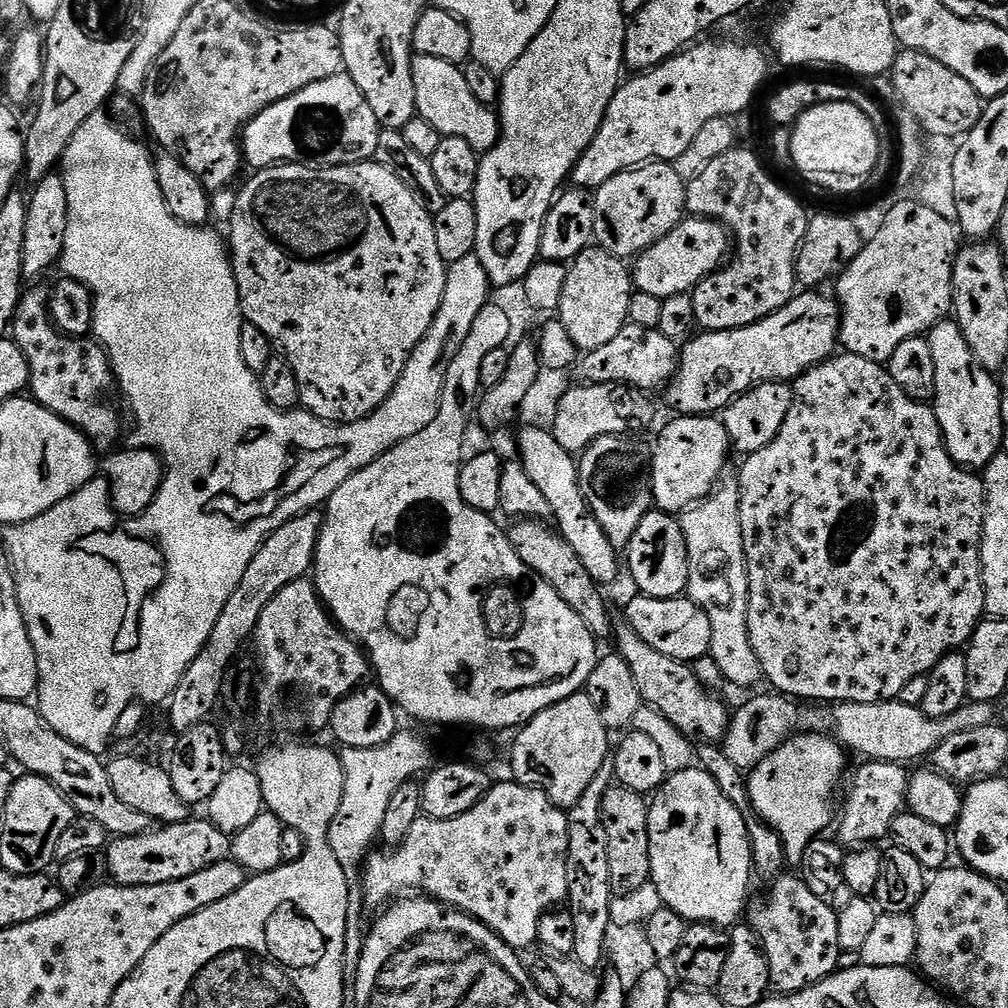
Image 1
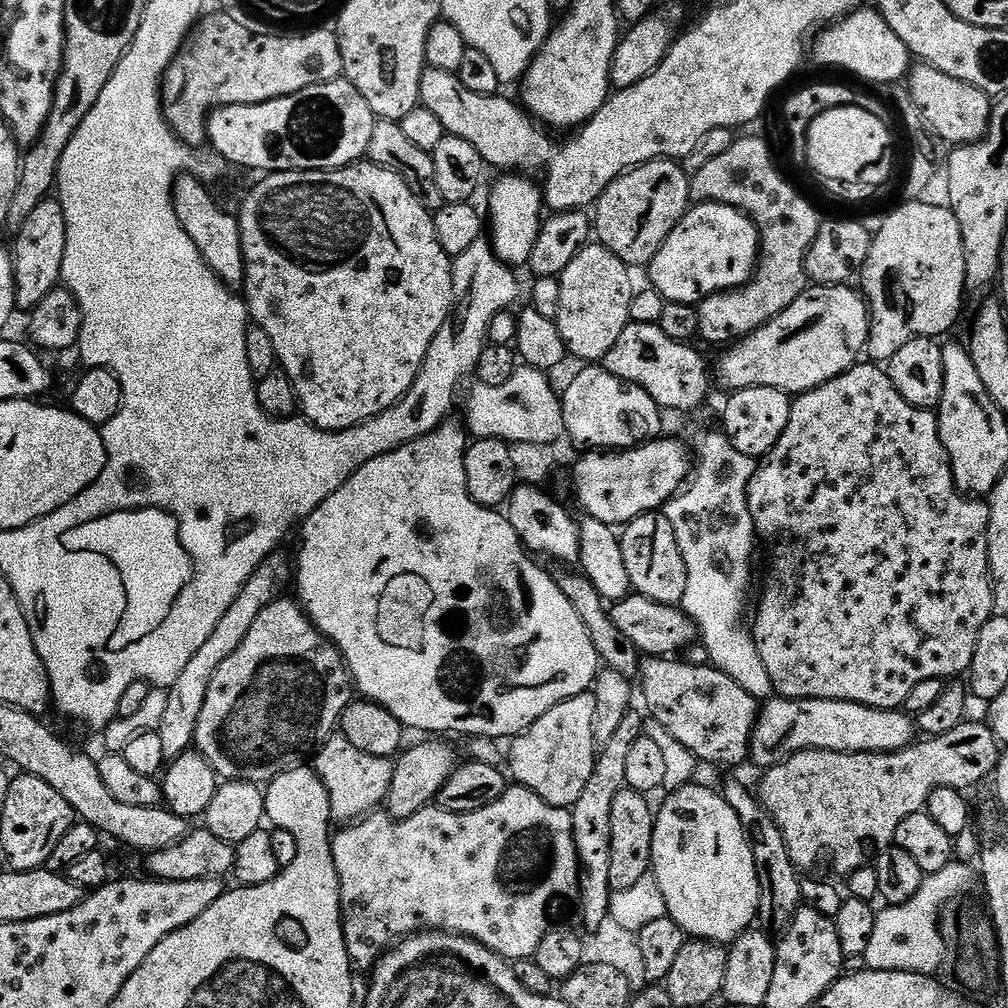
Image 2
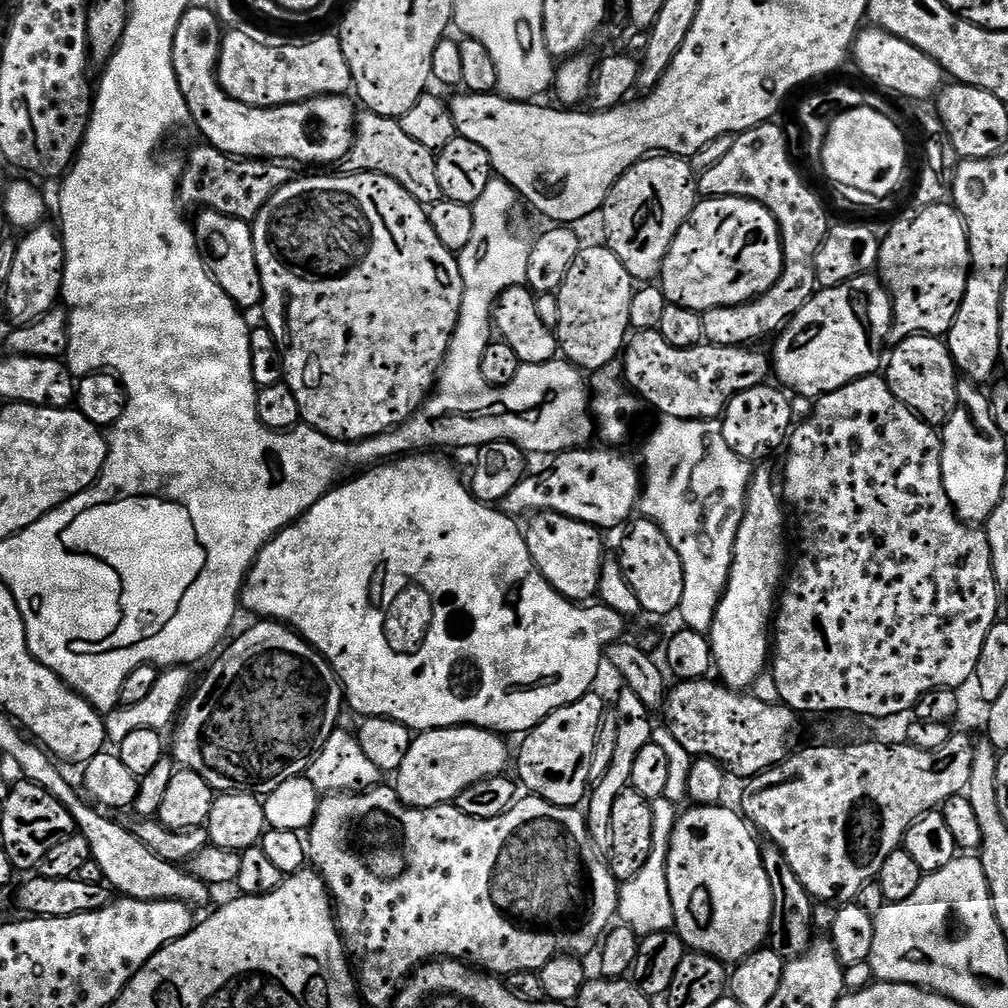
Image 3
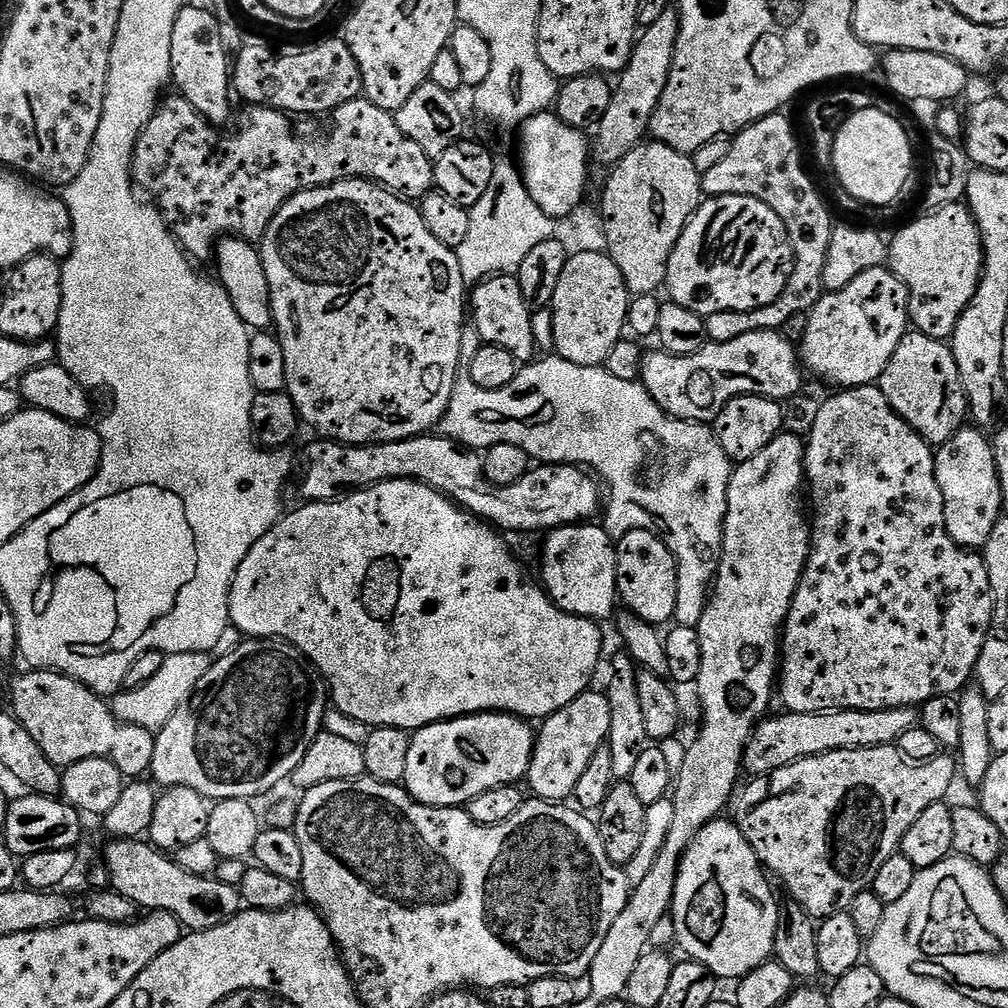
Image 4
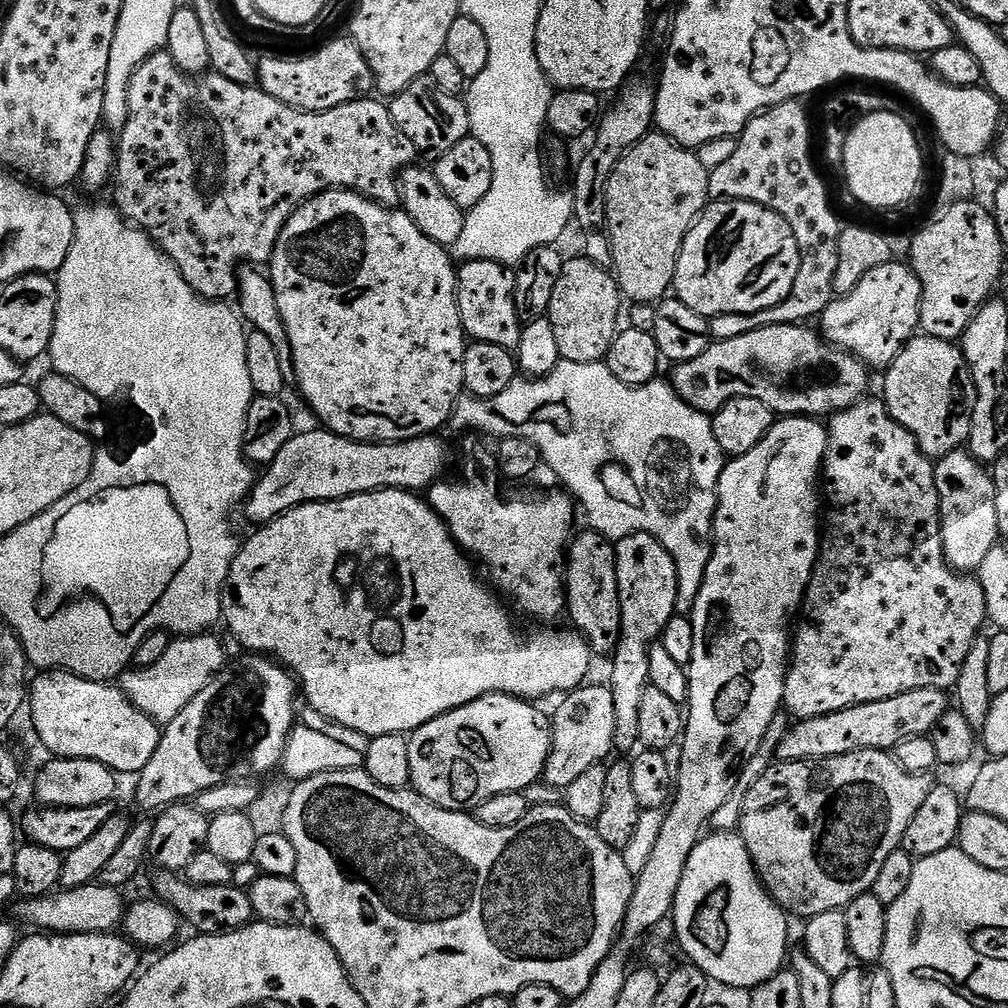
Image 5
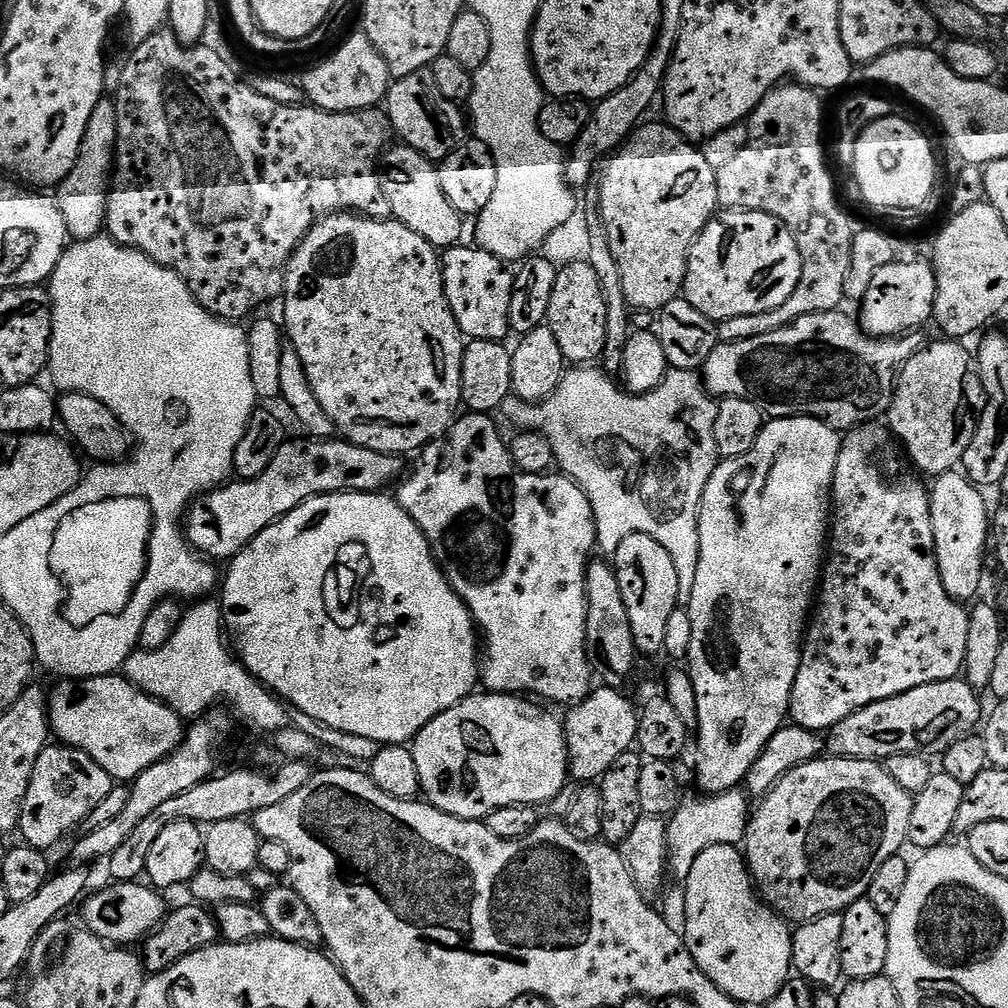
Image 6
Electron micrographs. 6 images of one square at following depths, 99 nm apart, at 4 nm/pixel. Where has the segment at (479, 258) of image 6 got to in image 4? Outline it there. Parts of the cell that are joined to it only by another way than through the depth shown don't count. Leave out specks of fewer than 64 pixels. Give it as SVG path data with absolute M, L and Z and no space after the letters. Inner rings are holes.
M515 275L490 276L471 289L471 327L475 328L483 343L502 346L502 350L510 350L510 354L514 354L517 362L524 362L524 360L532 362L538 356L538 349L534 342L532 313L533 309L529 308L526 298L522 298L522 286Z

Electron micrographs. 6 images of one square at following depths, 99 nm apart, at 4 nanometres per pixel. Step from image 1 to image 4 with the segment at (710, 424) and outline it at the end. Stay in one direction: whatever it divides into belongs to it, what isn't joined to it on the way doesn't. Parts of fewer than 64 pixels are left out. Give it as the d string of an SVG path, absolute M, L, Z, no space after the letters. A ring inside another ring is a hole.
M439 434L411 436L385 444L353 444L345 446L335 440L316 438L304 452L304 473L300 476L300 492L308 502L338 500L345 494L381 484L383 480L423 480L440 489L449 500L479 516L481 520L508 532L547 533L563 524L588 522L601 511L602 484L589 469L578 464L540 464L518 482L497 488L484 476L481 453L466 450L454 438Z

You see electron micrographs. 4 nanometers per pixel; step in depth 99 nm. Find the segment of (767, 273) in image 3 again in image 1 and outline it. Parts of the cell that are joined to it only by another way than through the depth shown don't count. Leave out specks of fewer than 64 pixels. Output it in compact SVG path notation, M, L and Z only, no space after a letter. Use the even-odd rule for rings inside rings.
M685 218L670 230L670 234L666 234L666 238L654 242L654 246L635 257L630 268L632 283L635 291L652 294L660 300L683 292L691 293L703 280L717 272L729 256L730 233L724 225L716 220Z

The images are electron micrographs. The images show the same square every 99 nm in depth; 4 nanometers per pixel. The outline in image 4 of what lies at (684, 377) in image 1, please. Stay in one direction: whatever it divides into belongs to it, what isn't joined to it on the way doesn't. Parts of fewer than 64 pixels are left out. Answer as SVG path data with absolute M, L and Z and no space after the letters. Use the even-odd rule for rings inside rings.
M881 266L858 274L850 286L837 292L829 292L807 313L804 324L804 341L799 341L798 352L802 364L809 373L821 376L832 384L840 384L841 389L857 388L863 384L876 384L886 370L898 342L902 342L905 332L910 328L908 314L908 291L903 282L892 273L891 267Z

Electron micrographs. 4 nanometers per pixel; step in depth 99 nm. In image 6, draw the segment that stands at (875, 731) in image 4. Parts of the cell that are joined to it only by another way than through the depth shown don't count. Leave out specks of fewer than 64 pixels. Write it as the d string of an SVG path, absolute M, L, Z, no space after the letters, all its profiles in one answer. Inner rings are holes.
M963 678L954 680L943 680L942 682L930 682L926 686L918 686L914 690L906 690L906 694L898 694L894 698L886 698L882 702L874 702L870 706L866 706L862 710L858 710L854 714L850 714L846 718L842 718L842 722L838 722L826 733L826 748L832 756L843 756L850 760L874 760L883 762L894 754L910 754L911 752L919 752L921 754L943 754L947 748L954 746L954 742L958 742L962 738L973 735L981 727L982 712L980 716L980 696L981 693L968 685L968 681Z

